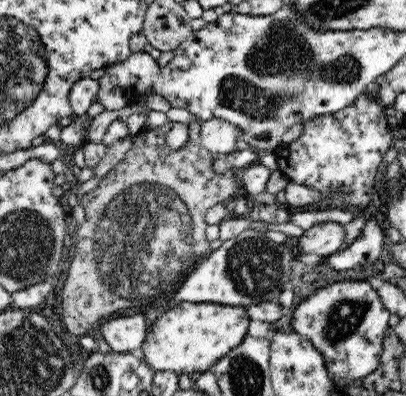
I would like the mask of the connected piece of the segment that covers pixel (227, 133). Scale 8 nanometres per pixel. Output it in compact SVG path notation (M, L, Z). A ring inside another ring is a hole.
M212 119L200 121L202 145L214 155L227 155L236 151L236 141L241 137L238 129L228 121Z

